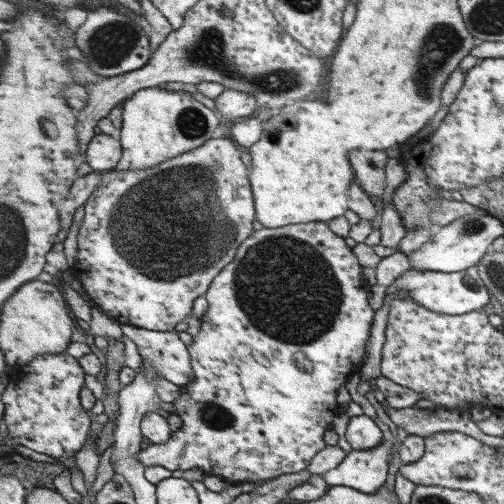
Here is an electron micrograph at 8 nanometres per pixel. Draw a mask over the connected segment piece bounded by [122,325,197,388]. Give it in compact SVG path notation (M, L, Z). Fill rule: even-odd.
M123 325L124 335L128 336L138 346L138 350L144 360L152 363L157 371L167 380L179 385L181 388L189 386L197 379L197 370L194 368L193 354L190 352L188 344L180 338L177 331L162 332L140 328L134 325Z

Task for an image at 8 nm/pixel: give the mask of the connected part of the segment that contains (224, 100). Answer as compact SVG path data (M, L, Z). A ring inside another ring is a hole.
M227 89L217 98L216 105L225 118L236 121L252 116L258 110L260 102L256 95L250 92Z

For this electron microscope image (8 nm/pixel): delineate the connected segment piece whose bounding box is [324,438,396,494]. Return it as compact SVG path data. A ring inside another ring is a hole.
M396 438L385 440L365 451L352 450L342 464L324 477L332 487L349 486L363 493L374 494L386 482L393 444L396 444Z

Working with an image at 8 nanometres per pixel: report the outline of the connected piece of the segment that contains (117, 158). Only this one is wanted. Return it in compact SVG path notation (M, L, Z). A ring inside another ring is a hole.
M100 133L90 144L86 162L95 172L112 172L118 169L124 157L123 144L115 136Z

